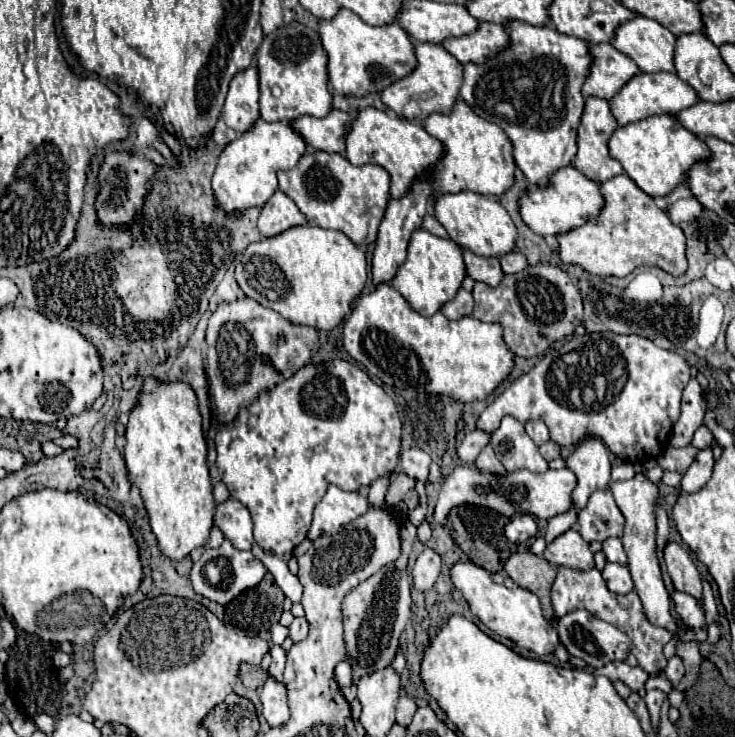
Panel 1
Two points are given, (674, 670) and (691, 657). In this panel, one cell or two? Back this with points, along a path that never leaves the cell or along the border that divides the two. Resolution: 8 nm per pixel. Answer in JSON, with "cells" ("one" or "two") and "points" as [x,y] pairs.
{"cells":"two","points":[[676,654],[679,657],[681,657],[681,659],[683,660],[683,665],[686,669],[685,676],[682,678],[681,681]]}

